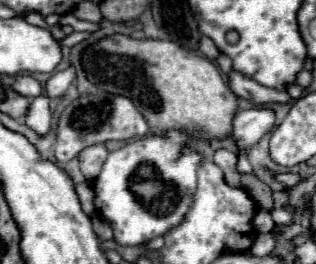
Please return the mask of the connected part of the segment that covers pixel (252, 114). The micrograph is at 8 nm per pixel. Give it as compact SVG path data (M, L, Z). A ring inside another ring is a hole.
M250 108L250 110L240 110L236 114L232 138L240 148L238 172L252 174L252 166L246 158L246 152L250 146L254 146L264 134L268 134L274 128L274 122L276 122L276 114L270 108Z

